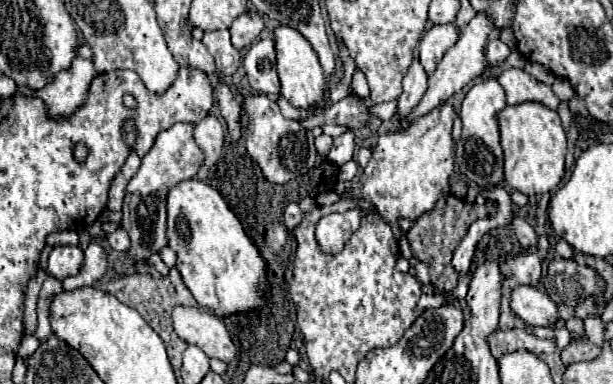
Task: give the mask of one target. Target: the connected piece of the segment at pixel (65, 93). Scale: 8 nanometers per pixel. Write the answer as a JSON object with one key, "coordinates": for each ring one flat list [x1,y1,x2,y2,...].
{"coordinates":[[75,58,67,70,55,74,37,94,49,102,49,114,71,114,89,90,89,82,97,76,93,62]]}

